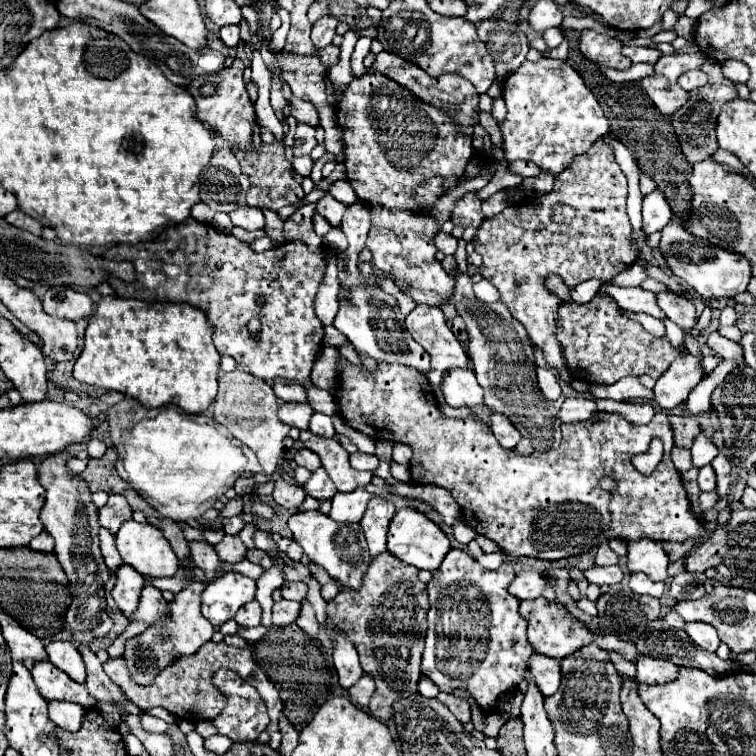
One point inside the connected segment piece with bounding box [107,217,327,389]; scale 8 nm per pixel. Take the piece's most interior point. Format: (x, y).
(224, 276)

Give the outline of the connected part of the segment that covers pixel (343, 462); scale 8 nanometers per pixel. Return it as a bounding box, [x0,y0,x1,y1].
[301,431,373,491]

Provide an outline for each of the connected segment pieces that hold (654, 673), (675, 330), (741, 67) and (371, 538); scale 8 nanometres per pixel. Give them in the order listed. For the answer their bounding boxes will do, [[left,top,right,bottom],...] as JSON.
[[635,655,677,685],[666,321,685,349],[723,59,749,83],[361,495,395,555]]

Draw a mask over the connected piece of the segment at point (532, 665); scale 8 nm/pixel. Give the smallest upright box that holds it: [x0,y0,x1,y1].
[529,653,561,697]

